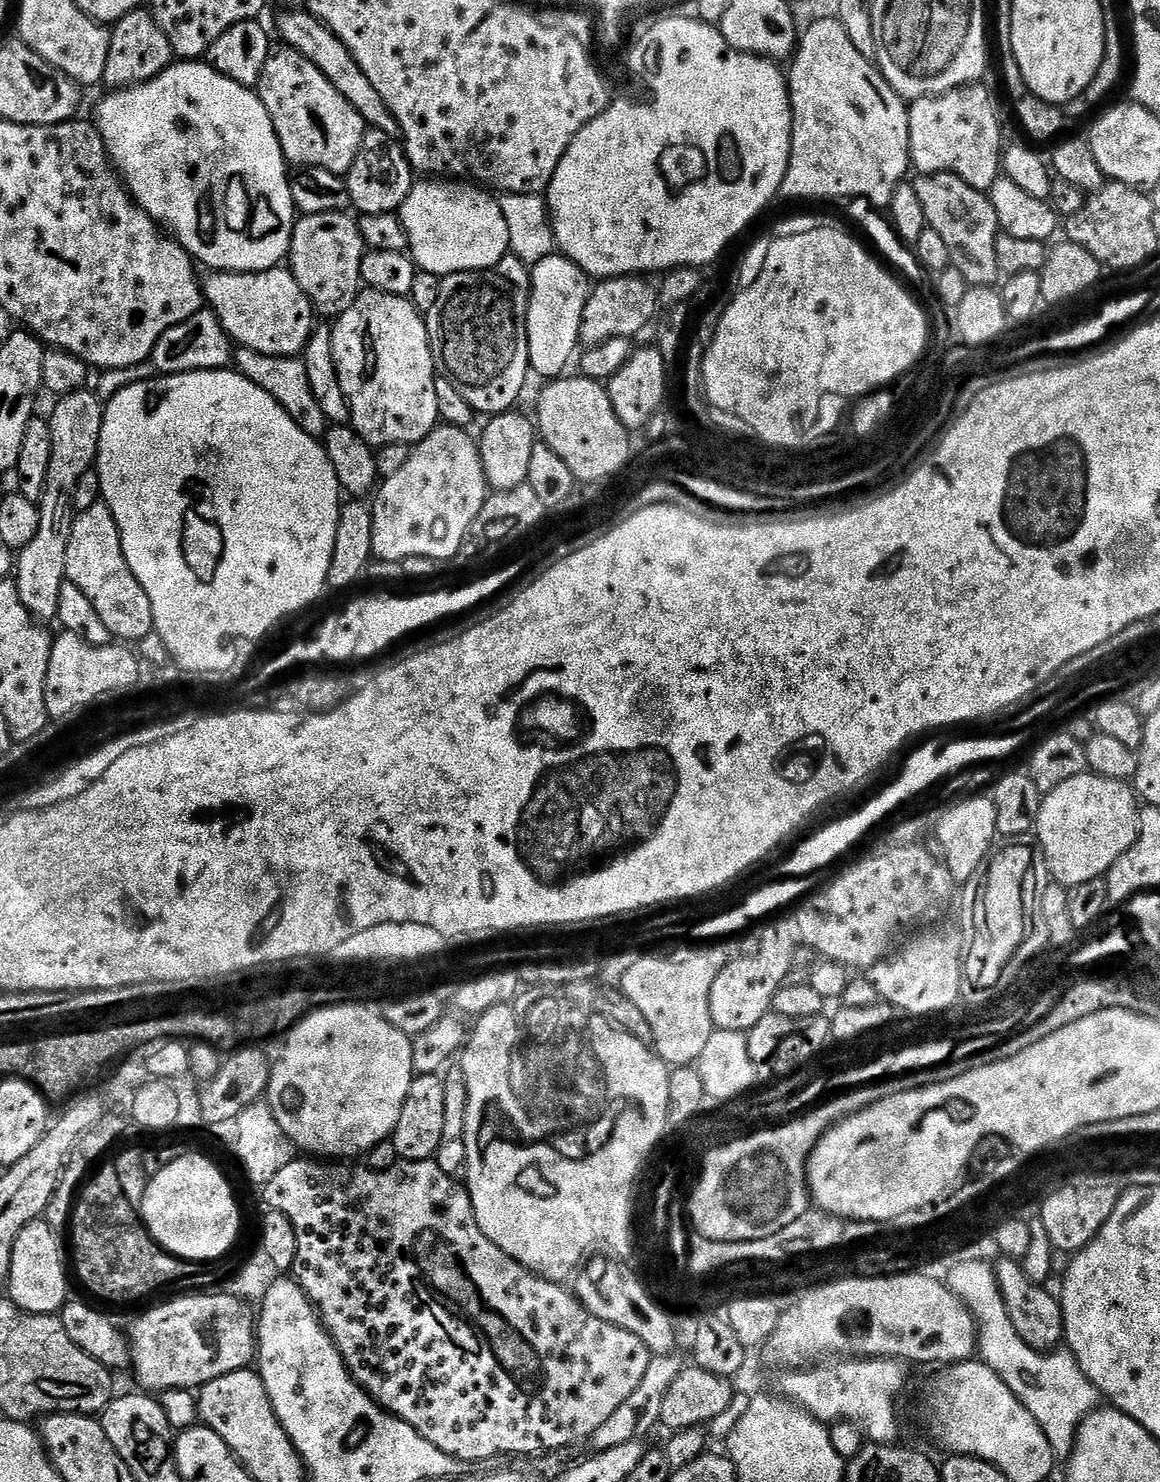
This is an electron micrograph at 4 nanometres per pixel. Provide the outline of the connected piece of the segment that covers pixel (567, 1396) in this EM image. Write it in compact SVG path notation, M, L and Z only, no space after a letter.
M297 1158L290 1162L290 1166L286 1166L283 1170L278 1170L278 1174L275 1174L274 1178L271 1178L268 1184L263 1185L262 1188L264 1200L268 1203L266 1204L267 1207L280 1211L294 1226L294 1233L297 1234L297 1257L294 1259L293 1264L294 1279L299 1284L300 1289L308 1295L308 1301L312 1303L312 1307L320 1313L320 1320L324 1323L324 1329L332 1335L332 1341L338 1346L338 1350L344 1359L344 1365L352 1373L356 1383L381 1408L391 1412L399 1420L404 1420L410 1426L414 1426L414 1430L418 1430L418 1434L422 1434L422 1438L426 1438L426 1442L434 1442L434 1446L438 1446L438 1450L443 1450L445 1454L450 1454L451 1456L457 1456L460 1460L483 1462L500 1457L509 1458L508 1456L532 1456L535 1452L542 1451L543 1448L568 1448L571 1444L582 1443L583 1440L584 1443L591 1441L594 1430L598 1430L598 1426L602 1426L602 1422L608 1421L610 1414L614 1414L614 1410L618 1410L618 1406L622 1406L622 1402L626 1402L626 1398L630 1398L630 1394L634 1394L634 1389L638 1387L638 1382L642 1382L642 1377L646 1374L646 1366L650 1366L653 1353L648 1351L648 1347L642 1342L642 1338L630 1334L630 1330L622 1330L618 1326L614 1326L610 1322L590 1314L590 1311L586 1310L586 1306L563 1283L554 1280L543 1280L541 1276L535 1276L529 1268L522 1266L514 1258L510 1258L510 1254L498 1250L498 1246L494 1246L494 1242L490 1242L490 1238L486 1238L486 1234L482 1234L482 1226L478 1226L476 1215L474 1214L474 1206L467 1187L459 1180L452 1180L450 1174L445 1174L442 1166L438 1166L435 1159L398 1162L393 1168L385 1172L373 1172L367 1166L359 1168L356 1164L359 1163L321 1162L316 1158Z

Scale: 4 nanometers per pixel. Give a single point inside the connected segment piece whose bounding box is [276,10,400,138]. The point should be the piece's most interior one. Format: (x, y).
(302, 31)

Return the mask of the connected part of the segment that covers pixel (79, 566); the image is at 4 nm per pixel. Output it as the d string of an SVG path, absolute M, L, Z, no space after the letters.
M98 502L73 519L70 546L66 546L66 580L90 598L98 618L102 618L117 641L138 642L154 630L150 598L146 598L146 590L142 590L126 562L118 522L114 522L114 514L107 504Z

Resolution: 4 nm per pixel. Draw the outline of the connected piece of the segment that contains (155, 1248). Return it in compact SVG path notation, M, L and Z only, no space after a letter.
M115 1166L100 1168L87 1177L81 1187L72 1210L70 1221L70 1260L74 1265L74 1276L81 1280L100 1300L113 1300L116 1304L132 1304L135 1300L144 1300L155 1294L159 1288L172 1284L175 1280L184 1280L187 1276L196 1276L201 1265L167 1252L144 1226L137 1205L132 1204L122 1191Z

